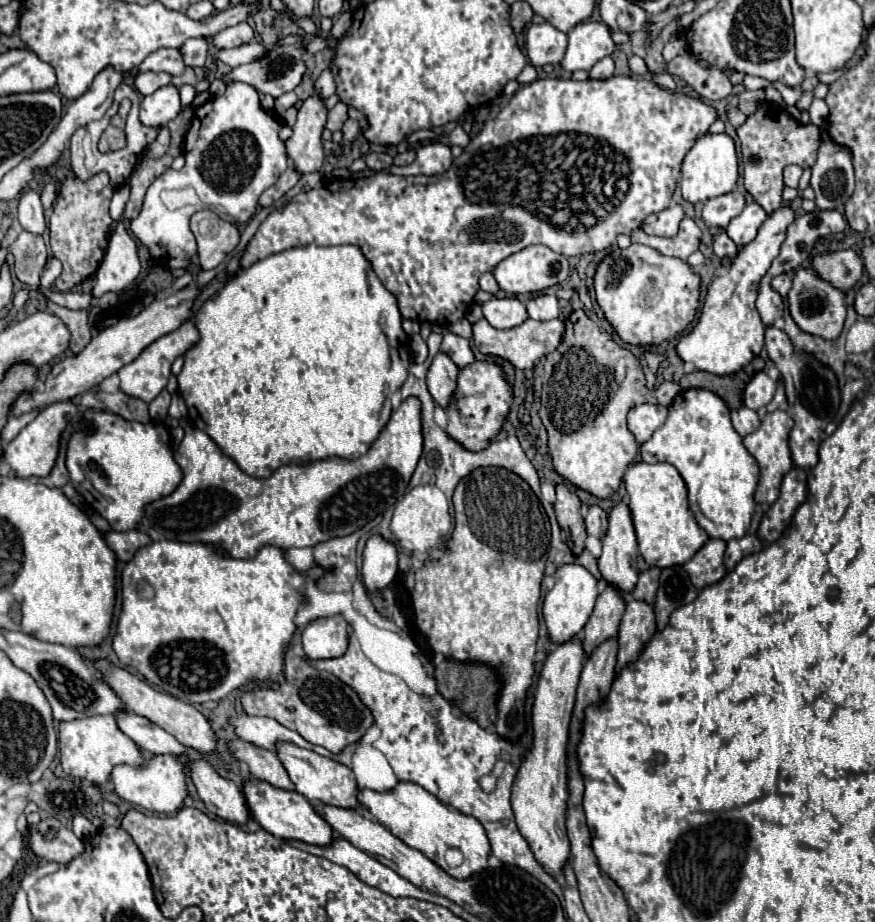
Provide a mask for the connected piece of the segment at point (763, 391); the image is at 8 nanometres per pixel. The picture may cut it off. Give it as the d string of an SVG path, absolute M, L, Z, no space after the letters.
M759 371L759 373L747 383L743 403L745 403L749 409L755 409L755 411L757 411L757 409L765 407L765 405L773 399L773 395L775 395L775 381L773 381L767 373Z

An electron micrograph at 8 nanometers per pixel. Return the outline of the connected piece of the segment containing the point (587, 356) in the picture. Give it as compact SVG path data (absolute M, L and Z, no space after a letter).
M581 309L573 311L565 321L565 335L559 347L545 359L543 393L541 393L541 407L547 415L547 421L543 425L549 435L549 453L557 473L561 473L573 485L601 499L613 495L623 481L625 469L639 451L633 433L627 429L627 413L637 403L649 401L653 401L653 395L645 387L645 375L639 359L629 349L619 347Z

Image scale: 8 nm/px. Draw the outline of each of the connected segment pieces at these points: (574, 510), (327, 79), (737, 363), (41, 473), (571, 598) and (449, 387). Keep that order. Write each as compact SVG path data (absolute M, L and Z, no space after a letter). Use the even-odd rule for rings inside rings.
M563 483L555 485L557 499L555 499L555 513L557 521L563 531L571 533L573 551L581 553L585 549L585 523L583 523L583 511L581 511L581 499Z
M329 67L315 81L315 91L319 93L321 99L327 99L329 95L335 93L335 75L333 75L333 71Z
M783 205L767 215L763 225L759 227L757 237L749 245L739 249L729 273L711 281L701 319L677 343L677 353L683 361L689 361L697 369L709 371L713 375L731 375L741 371L751 359L761 353L765 327L755 309L759 279L763 279L767 267L771 267L771 261L779 255L783 239L787 237L787 227L793 217L795 215L789 205Z
M71 401L47 405L43 411L39 411L39 415L11 443L7 443L3 447L1 461L5 461L11 467L15 477L21 477L21 479L29 479L29 477L43 479L43 477L47 477L55 465L55 459L57 459L59 437L61 437L65 425L69 421L75 421L75 419L81 419L81 411Z
M573 563L559 567L559 571L555 571L555 579L557 579L555 587L545 595L545 601L543 601L543 617L545 617L549 637L555 643L565 643L571 637L579 635L585 623L589 621L589 615L595 607L595 599L599 591L597 591L597 579L585 567L579 567Z
M439 351L433 361L431 367L427 371L427 387L431 397L445 409L455 393L457 387L457 371L459 367L455 367L455 363L451 361L449 355L445 355L443 351Z

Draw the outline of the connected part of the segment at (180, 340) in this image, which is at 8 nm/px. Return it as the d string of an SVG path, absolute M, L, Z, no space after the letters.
M183 323L183 325L177 327L175 331L163 335L163 337L159 337L157 341L153 341L151 345L147 345L135 361L123 365L123 367L117 371L117 375L119 375L119 379L121 379L121 383L119 383L121 391L123 391L125 395L129 395L129 397L143 399L143 401L147 401L147 403L153 401L153 399L165 389L167 379L169 379L169 375L171 375L171 363L175 361L175 357L183 355L189 347L193 347L193 345L197 343L197 339L199 339L199 333L197 333L195 325L193 325L193 323Z

